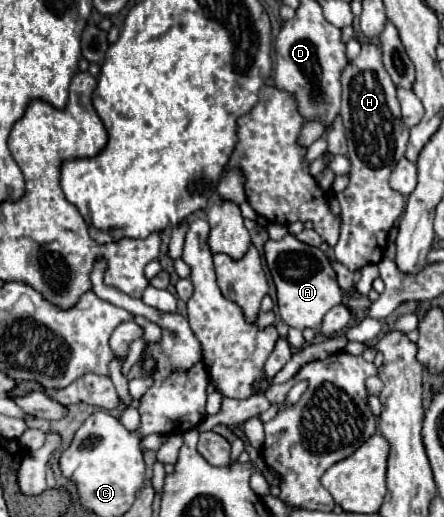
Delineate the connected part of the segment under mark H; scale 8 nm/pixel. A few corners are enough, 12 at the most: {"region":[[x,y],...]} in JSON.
{"region":[[380,48],[342,72],[352,170],[334,260],[384,258],[404,196],[388,178],[408,126]]}

